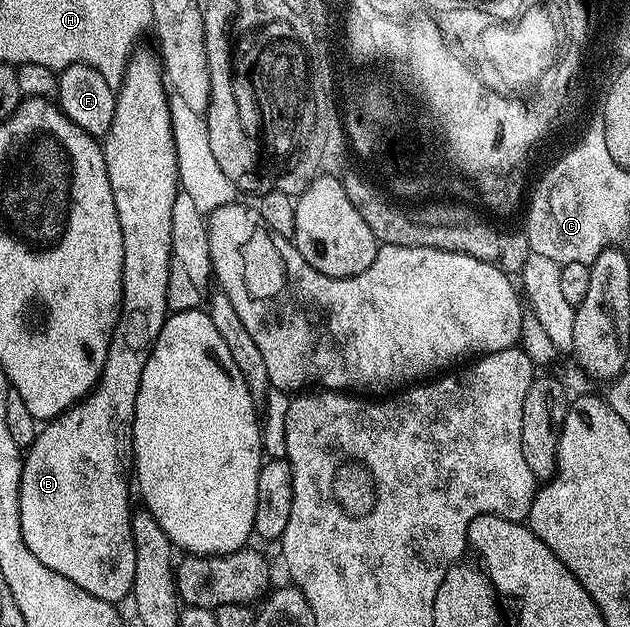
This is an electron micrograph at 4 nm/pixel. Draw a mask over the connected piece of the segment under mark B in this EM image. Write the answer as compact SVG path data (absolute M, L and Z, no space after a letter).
M136 51L127 62L127 69L123 71L123 78L117 88L115 98L116 110L112 120L112 126L102 141L103 157L105 166L109 174L109 186L113 190L113 200L117 202L117 214L122 224L123 230L123 249L125 258L123 259L123 311L119 317L119 327L111 341L111 348L107 352L107 361L103 367L103 373L99 375L99 382L95 389L89 393L78 404L74 404L68 412L62 412L54 420L44 423L41 431L36 435L31 447L26 449L23 456L23 474L21 476L21 486L19 487L19 513L21 514L21 534L25 538L25 546L33 553L42 564L49 570L69 578L81 590L93 594L97 598L107 600L113 605L118 605L119 600L123 600L132 595L135 591L135 571L137 570L137 554L135 553L135 543L131 533L131 492L133 496L133 449L135 446L135 407L137 406L137 396L141 386L142 374L145 364L149 362L153 346L161 334L163 324L169 315L167 307L167 291L169 290L169 274L173 257L171 254L171 227L173 226L173 202L181 191L178 154L174 144L173 126L170 120L170 102L168 100L169 88L165 83L165 73L161 67L161 60L154 51Z

